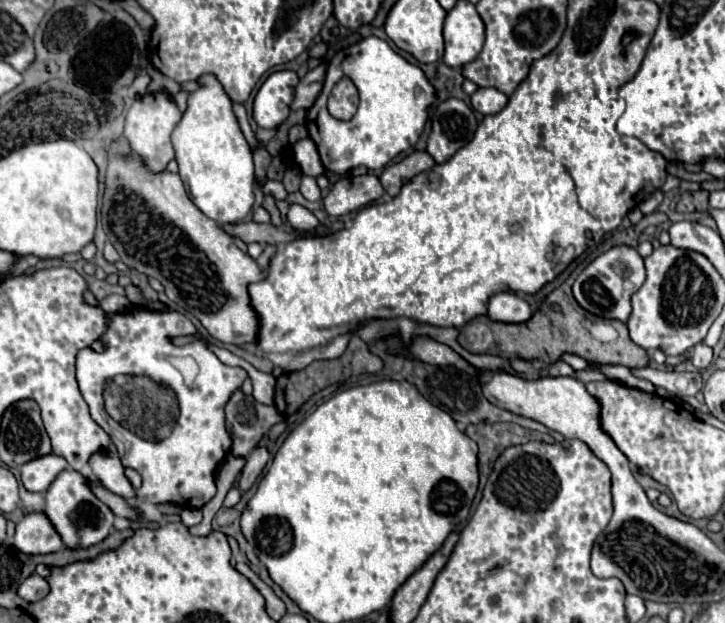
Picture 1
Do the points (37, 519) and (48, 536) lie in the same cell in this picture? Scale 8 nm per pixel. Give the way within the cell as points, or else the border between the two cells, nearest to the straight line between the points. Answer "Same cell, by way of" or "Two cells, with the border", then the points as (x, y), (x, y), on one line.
Same cell, by way of (44, 528)

